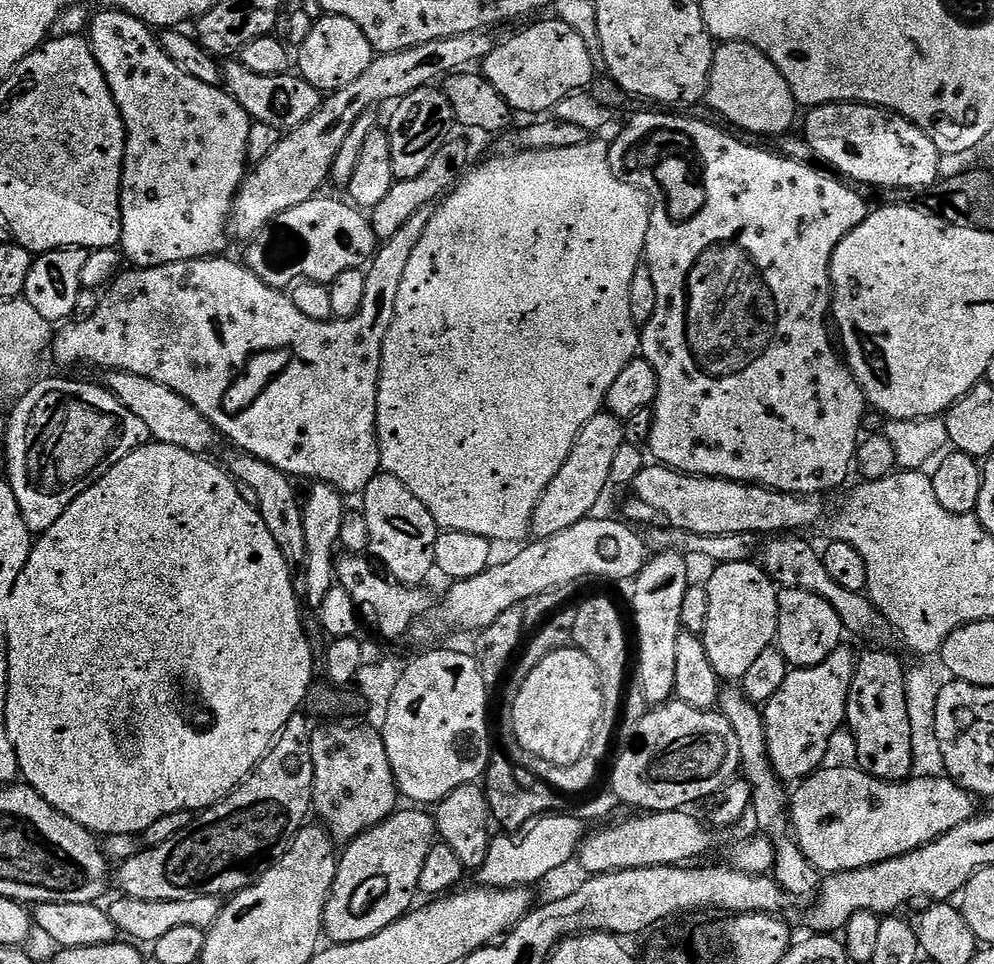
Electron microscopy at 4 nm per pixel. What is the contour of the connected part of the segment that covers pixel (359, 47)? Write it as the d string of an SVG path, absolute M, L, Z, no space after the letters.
M321 15L313 23L310 34L306 34L306 42L298 46L294 56L294 64L298 75L310 86L314 86L321 94L331 94L350 86L357 78L366 74L366 66L370 66L374 59L372 43L345 16Z

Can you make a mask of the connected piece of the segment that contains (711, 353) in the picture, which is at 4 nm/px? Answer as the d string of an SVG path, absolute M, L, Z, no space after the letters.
M656 111L660 112L638 113L621 130L620 137L614 142L611 141L609 160L622 162L628 154L628 146L644 136L650 128L670 128L672 136L674 128L678 126L682 128L682 136L686 132L692 134L704 152L704 158L708 162L710 192L706 194L706 200L700 204L700 208L684 220L662 220L653 213L650 214L644 260L650 270L650 278L654 278L654 286L658 289L658 306L650 322L643 325L640 332L640 352L643 359L648 360L650 366L654 366L654 374L658 378L658 394L652 408L654 426L646 445L647 451L652 451L651 459L663 464L665 468L674 468L677 472L686 472L690 476L716 476L720 480L738 480L741 484L758 484L776 492L789 492L809 498L819 497L819 492L832 492L835 488L842 487L847 482L848 475L854 472L856 450L861 439L860 423L864 420L864 408L866 409L864 391L853 378L852 369L842 359L834 340L832 345L828 328L824 325L829 323L832 303L832 255L838 242L842 242L842 238L846 238L850 230L854 230L867 218L870 205L855 192L857 189L851 183L827 171L819 172L812 164L799 164L798 161L788 160L772 150L754 149L753 146L740 142L731 131L723 132L723 127L691 120L687 114L667 116L664 113L667 111Z

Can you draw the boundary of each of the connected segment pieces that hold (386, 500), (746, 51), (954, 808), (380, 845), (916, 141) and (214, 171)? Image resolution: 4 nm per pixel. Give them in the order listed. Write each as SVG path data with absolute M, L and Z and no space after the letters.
M381 471L365 486L362 499L366 527L370 530L368 552L384 563L383 571L393 581L409 586L423 585L423 580L434 572L432 547L438 535L438 525L430 510L426 510L426 506L422 506L422 502L410 494L408 487L398 477L386 471Z
M737 40L724 42L712 53L712 73L708 79L707 107L718 110L730 125L757 131L769 138L779 138L791 133L796 120L798 105L786 78L754 46Z
M829 766L821 767L819 770L812 773L799 785L800 788L796 793L792 792L790 796L790 817L791 827L795 832L797 843L800 844L802 854L806 856L810 863L816 867L821 874L831 874L834 872L849 872L850 870L858 870L866 866L874 866L886 862L890 858L898 858L905 856L907 852L913 852L916 848L926 846L930 842L934 842L939 836L946 835L950 830L954 830L954 826L962 826L962 822L971 820L973 816L977 815L978 804L977 797L973 796L971 792L967 792L961 784L956 783L955 780L949 778L947 775L939 774L940 776L924 776L921 780L917 778L909 778L899 782L891 780L880 780L877 776L871 776L855 766L849 768L828 768Z
M403 810L393 812L378 826L347 841L345 848L348 849L345 852L343 849L339 853L334 886L330 890L328 901L324 907L323 935L327 939L329 936L332 944L362 942L362 938L370 938L374 934L386 930L386 926L403 918L407 912L412 911L417 903L416 896L418 897L420 892L422 866L426 863L426 854L430 854L433 844L437 843L438 833L435 819L429 813L428 816L424 813L427 811L412 811L416 812L403 812Z
M817 104L811 109L812 112L804 120L804 130L802 129L802 136L808 140L810 146L813 148L813 154L816 158L824 159L829 164L829 169L835 170L841 177L847 178L849 181L860 184L873 184L876 188L928 188L932 183L935 185L940 180L940 157L941 152L934 146L934 142L917 124L907 120L904 116L898 116L895 112L888 111L887 108L878 108L875 104Z
M103 10L96 16L96 21L92 24L92 36L90 43L96 53L96 61L114 94L114 102L124 119L124 129L128 135L126 150L124 151L124 173L120 183L120 221L122 222L122 234L120 235L119 251L125 261L129 260L129 265L138 268L157 268L166 266L174 262L183 260L203 260L215 257L224 248L224 232L229 231L230 217L232 215L232 203L236 200L236 192L240 185L244 183L246 169L249 167L248 139L253 126L252 117L238 106L236 99L223 87L213 86L206 82L198 82L186 70L174 66L172 59L162 50L157 33L149 25L142 23L138 18L134 18L125 12L115 10Z

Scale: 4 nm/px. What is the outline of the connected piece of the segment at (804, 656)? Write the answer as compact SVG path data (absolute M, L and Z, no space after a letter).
M781 587L778 592L778 610L780 617L776 627L775 643L778 645L780 653L788 659L792 668L818 666L818 662L822 662L833 650L841 647L843 640L840 639L846 636L844 623L838 618L834 606L830 606L830 602L826 602L818 594L807 592L802 588Z

